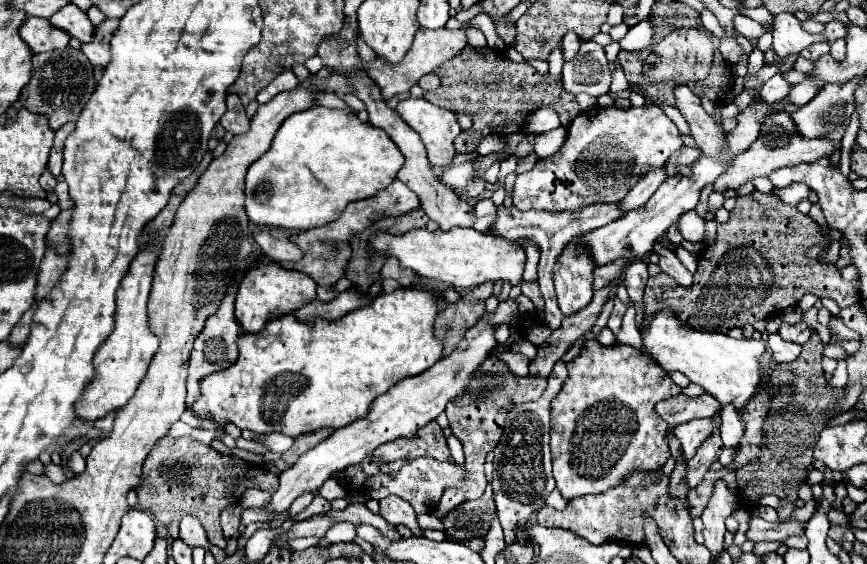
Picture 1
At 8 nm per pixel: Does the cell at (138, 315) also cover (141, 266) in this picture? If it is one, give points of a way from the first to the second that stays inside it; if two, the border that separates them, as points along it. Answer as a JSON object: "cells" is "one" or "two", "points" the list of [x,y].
{"cells":"one","points":[[131,308]]}

